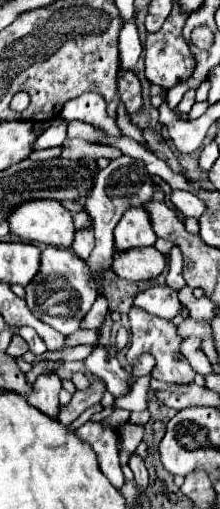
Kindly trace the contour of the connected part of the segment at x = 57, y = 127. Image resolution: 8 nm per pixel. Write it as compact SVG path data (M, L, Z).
M55 120L55 124L43 132L37 142L33 144L33 150L43 150L43 148L53 148L53 146L61 146L67 134L67 122L63 120Z

